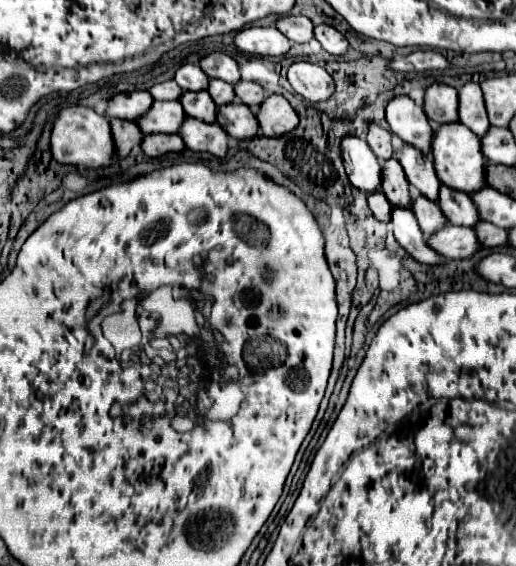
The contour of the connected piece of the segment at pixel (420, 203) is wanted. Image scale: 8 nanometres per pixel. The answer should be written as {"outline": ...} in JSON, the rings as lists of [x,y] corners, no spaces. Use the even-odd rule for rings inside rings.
{"outline":[[[419,195],[415,201],[413,201],[413,207],[411,211],[415,213],[419,225],[421,225],[421,231],[425,235],[431,235],[431,233],[437,233],[439,229],[443,229],[443,225],[447,225],[447,217],[443,215],[443,211],[439,209],[439,205],[435,201],[429,201],[427,197]]]}

